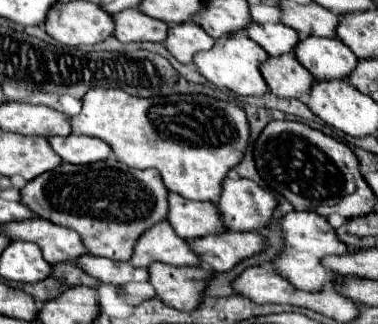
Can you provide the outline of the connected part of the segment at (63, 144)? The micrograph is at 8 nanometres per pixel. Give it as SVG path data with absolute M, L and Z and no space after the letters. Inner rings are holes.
M69 135L69 137L49 137L53 151L67 163L89 165L95 161L105 161L111 155L111 147L87 135Z

